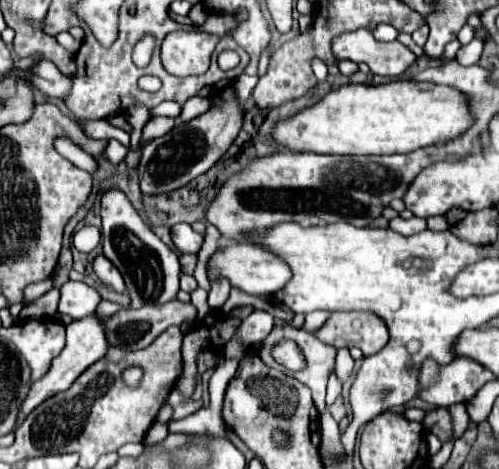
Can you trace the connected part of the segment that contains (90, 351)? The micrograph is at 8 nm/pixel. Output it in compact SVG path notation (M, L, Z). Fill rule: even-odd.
M92 314L92 316L86 316L82 320L72 320L68 326L66 326L66 346L64 350L52 360L48 372L36 380L32 386L30 386L30 392L28 392L28 398L24 398L22 402L22 408L20 408L20 414L18 414L18 420L16 420L16 428L24 422L24 418L36 408L40 406L44 400L48 400L50 396L54 394L60 394L60 392L66 392L72 382L90 366L94 364L96 360L100 360L108 350L108 342L106 342L106 336L104 336L104 326L102 326L102 318Z

